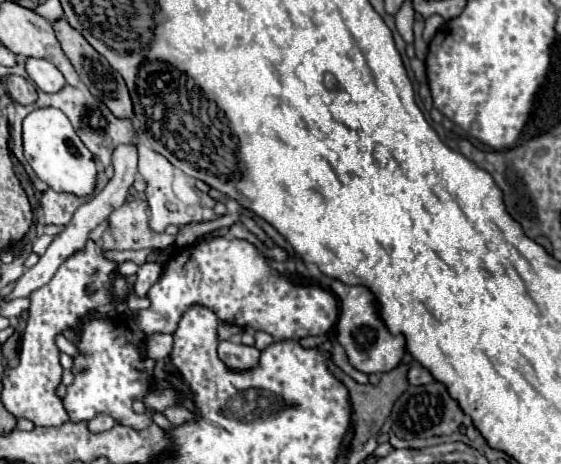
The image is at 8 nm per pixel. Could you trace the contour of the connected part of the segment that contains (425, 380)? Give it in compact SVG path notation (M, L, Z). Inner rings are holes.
M414 364L410 368L410 372L408 372L408 380L410 380L410 384L416 384L418 386L418 384L430 384L434 380L434 376L424 366Z

